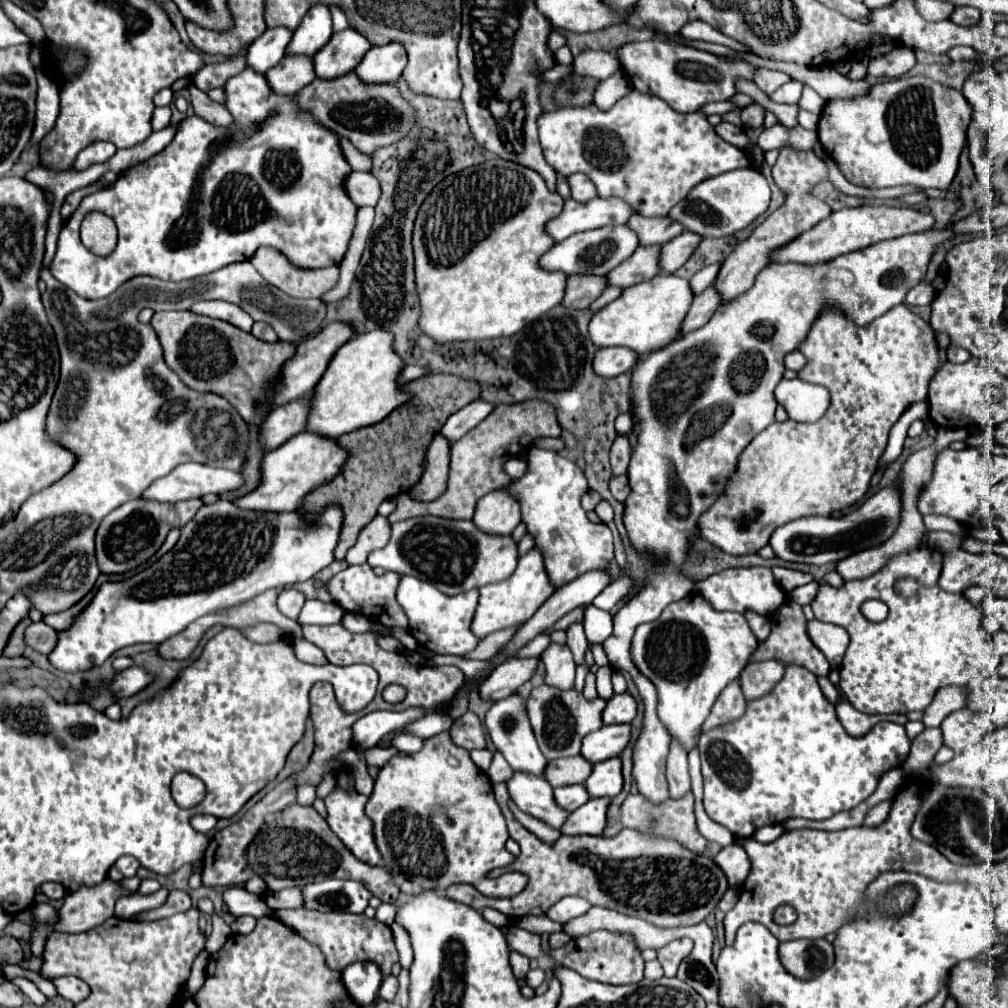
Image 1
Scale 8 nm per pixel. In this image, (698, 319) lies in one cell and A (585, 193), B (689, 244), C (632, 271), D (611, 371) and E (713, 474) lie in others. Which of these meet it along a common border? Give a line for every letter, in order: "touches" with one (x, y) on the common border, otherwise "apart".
A: apart
B: apart
C: apart
D: apart
E: touches (700, 327)

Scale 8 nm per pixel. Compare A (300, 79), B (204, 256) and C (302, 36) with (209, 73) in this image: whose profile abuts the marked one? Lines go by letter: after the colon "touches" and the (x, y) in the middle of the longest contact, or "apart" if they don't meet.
A: apart
B: touches (232, 76)
C: apart

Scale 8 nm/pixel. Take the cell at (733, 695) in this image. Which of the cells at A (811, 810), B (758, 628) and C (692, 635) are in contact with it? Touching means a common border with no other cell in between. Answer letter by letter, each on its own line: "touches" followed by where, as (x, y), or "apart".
A: touches (728, 722)
B: apart
C: touches (714, 702)

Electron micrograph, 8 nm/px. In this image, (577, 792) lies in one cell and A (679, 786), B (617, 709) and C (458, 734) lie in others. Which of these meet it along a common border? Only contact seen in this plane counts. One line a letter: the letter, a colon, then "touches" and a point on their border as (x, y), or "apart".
A: apart
B: apart
C: apart

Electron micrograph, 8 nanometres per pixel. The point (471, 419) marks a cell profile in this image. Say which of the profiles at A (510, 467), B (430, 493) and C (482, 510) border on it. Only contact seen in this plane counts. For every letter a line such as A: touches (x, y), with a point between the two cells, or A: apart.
A: apart
B: touches (444, 437)
C: apart

